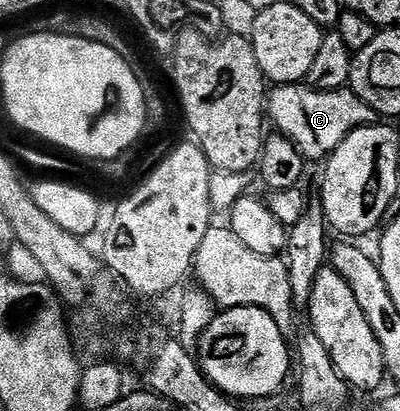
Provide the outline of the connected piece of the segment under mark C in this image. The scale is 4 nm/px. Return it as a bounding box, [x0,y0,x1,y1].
[269,84,377,161]

